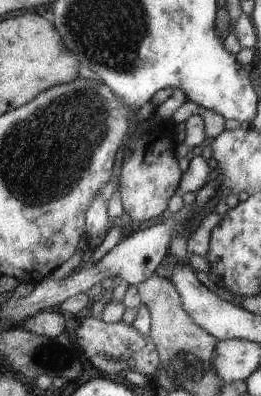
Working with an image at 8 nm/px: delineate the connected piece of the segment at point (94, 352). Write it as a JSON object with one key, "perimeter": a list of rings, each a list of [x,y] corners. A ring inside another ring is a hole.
{"perimeter":[[[93,316],[85,317],[80,321],[79,328],[75,332],[79,347],[84,350],[86,358],[95,368],[107,374],[121,374],[122,371],[132,370],[151,379],[158,369],[160,356],[155,344],[149,335],[142,335],[131,325],[123,322],[106,323]]]}

